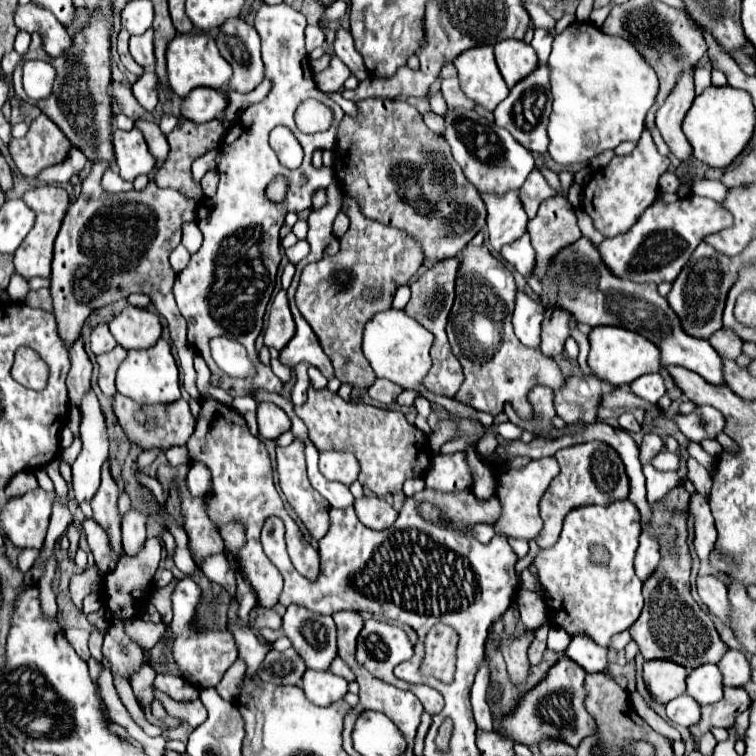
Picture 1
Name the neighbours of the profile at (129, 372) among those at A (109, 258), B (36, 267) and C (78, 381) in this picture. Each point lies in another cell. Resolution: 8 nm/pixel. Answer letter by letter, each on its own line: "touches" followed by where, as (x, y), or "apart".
A: touches (177, 364)
B: apart
C: apart

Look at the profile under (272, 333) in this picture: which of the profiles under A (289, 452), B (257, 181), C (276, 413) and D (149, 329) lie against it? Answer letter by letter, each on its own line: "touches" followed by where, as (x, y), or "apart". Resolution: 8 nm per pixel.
A: apart
B: touches (265, 317)
C: apart
D: apart

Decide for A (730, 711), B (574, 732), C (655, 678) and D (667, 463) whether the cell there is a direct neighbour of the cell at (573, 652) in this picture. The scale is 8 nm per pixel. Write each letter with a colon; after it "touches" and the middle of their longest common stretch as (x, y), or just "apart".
A: apart
B: touches (575, 663)
C: apart
D: apart

